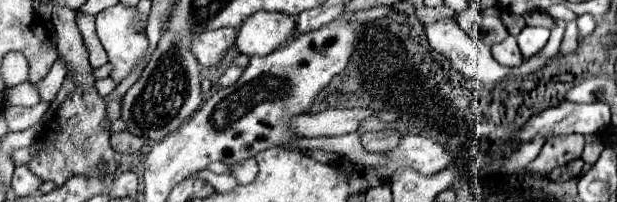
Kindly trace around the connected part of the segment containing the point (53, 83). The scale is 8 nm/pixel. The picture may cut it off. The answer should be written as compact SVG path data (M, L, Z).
M57 58L57 60L53 62L49 74L37 84L37 90L39 90L39 94L41 94L41 100L45 100L45 102L53 102L53 100L55 100L55 94L59 92L65 74L67 74L65 60L63 60L63 58Z

